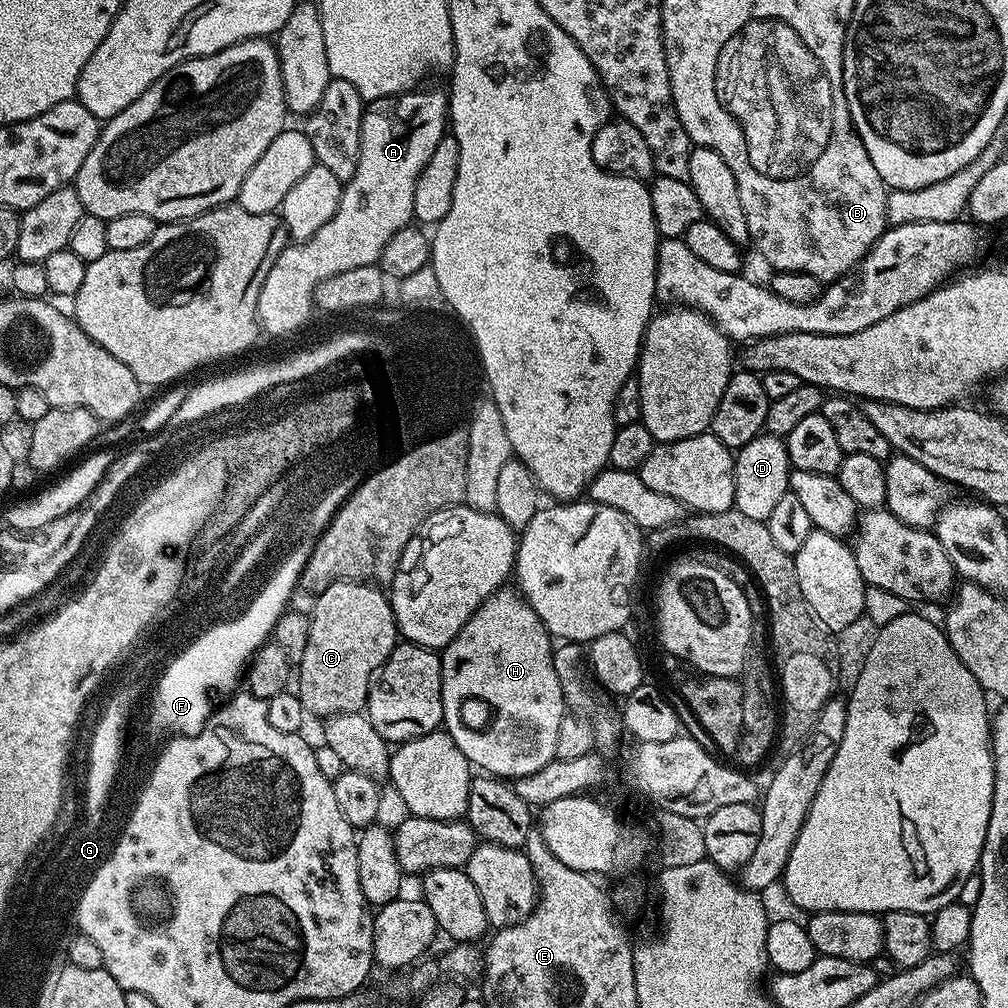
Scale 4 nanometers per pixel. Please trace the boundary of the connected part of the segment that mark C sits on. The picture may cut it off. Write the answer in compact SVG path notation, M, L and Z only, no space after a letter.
M340 580L336 584L331 584L325 592L319 593L315 597L316 605L310 608L310 642L306 642L306 654L302 654L302 658L298 661L298 680L300 676L300 688L298 687L298 695L305 713L312 712L319 718L327 718L337 716L338 714L346 714L347 712L360 712L367 705L368 691L372 688L372 682L377 672L383 664L390 658L390 654L395 650L398 643L398 633L396 631L396 619L392 613L392 601L387 595L384 596L379 587L373 586L367 582L359 580Z

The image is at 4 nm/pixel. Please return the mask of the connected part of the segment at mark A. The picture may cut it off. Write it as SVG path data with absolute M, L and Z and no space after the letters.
M428 88L425 92L421 90L409 90L393 99L392 104L388 108L388 112L372 112L365 111L362 118L362 130L360 131L360 157L358 158L358 166L354 170L354 178L350 178L344 184L342 190L342 198L338 202L338 210L334 210L334 218L330 218L330 222L326 222L326 226L320 227L317 232L310 238L299 242L289 243L278 254L278 258L274 258L274 266L270 266L270 274L266 274L266 282L262 282L262 290L258 294L258 306L256 307L256 318L261 329L264 328L272 336L288 336L291 332L296 332L314 313L314 301L316 299L316 288L326 282L326 278L334 278L334 274L346 274L346 270L358 270L358 266L370 266L371 264L379 265L382 250L386 250L386 242L390 242L390 238L394 238L394 234L398 234L398 230L409 227L414 220L414 186L418 182L418 174L422 174L422 170L426 166L426 162L430 162L430 154L434 154L434 149L438 147L438 142L446 135L446 129L450 124L448 115L448 97L442 91L435 92L434 89Z

